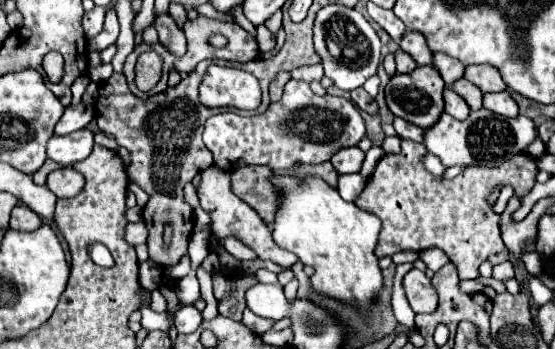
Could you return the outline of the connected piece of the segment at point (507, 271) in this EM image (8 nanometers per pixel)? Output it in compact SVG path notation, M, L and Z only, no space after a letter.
M503 262L493 266L493 278L495 280L509 280L513 278L513 264L511 262Z

